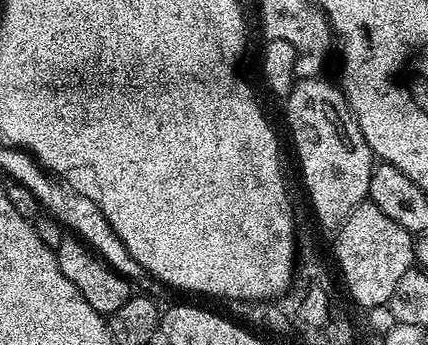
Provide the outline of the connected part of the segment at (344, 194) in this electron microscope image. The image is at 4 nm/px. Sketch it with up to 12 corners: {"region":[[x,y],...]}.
{"region":[[297,81],[288,126],[321,227],[365,201],[374,155],[339,85]]}

